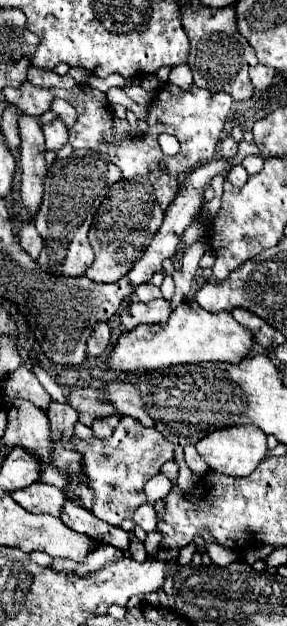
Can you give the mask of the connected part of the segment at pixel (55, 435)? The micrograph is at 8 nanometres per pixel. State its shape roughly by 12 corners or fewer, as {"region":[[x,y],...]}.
{"region":[[52,402],[46,410],[50,440],[74,436],[78,412],[70,404]]}

